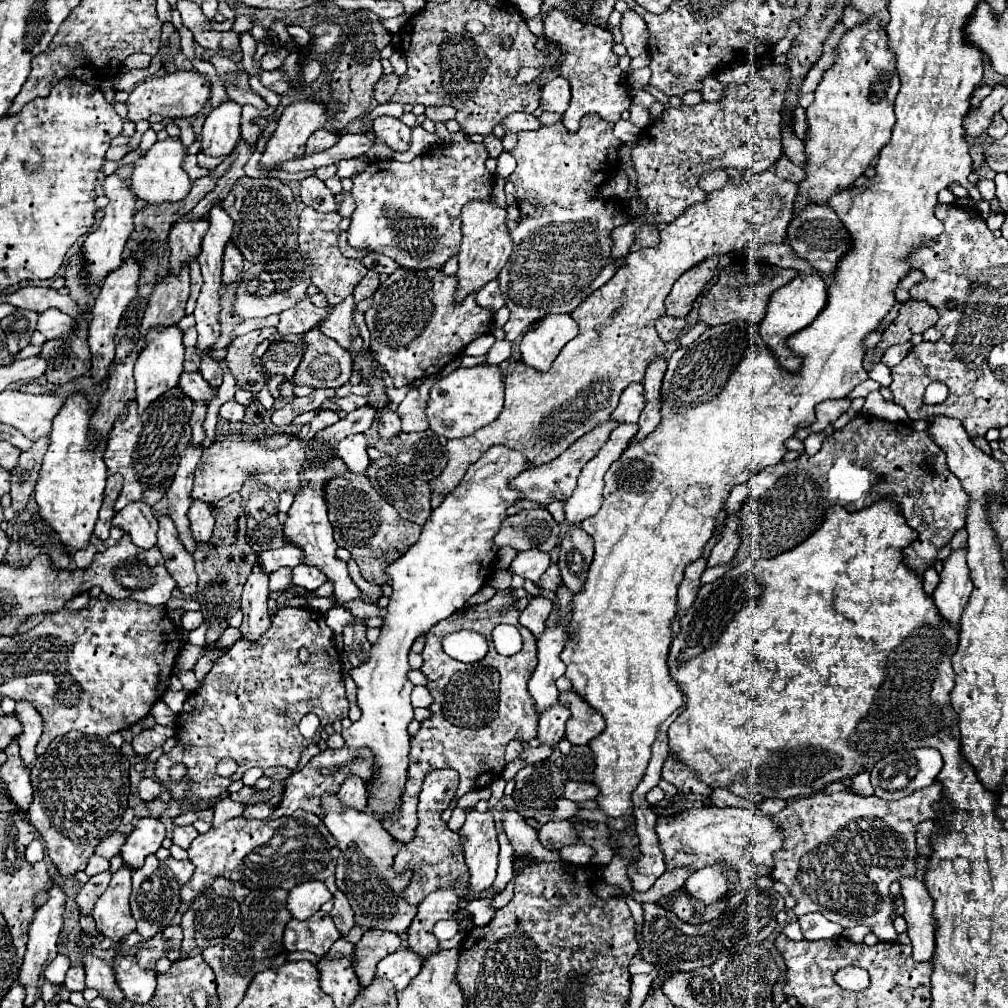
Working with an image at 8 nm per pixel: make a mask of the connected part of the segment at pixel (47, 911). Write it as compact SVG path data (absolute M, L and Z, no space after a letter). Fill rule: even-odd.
M51 886L47 890L47 902L41 904L41 908L35 910L33 920L29 922L29 942L27 942L27 952L23 958L23 966L19 970L19 982L25 986L25 1006L31 1006L39 998L39 988L41 988L41 974L45 966L57 956L57 940L63 928L63 912L65 912L65 892L61 886Z

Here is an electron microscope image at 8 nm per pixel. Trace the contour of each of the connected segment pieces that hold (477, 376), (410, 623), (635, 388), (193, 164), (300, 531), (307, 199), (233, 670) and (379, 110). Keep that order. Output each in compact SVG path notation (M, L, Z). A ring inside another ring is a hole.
M483 364L473 368L457 368L451 374L439 378L431 388L431 396L425 408L429 428L445 438L463 438L475 430L491 424L503 410L503 378L497 366Z
M491 446L489 452L483 454L483 458L479 458L473 466L469 466L465 478L441 502L441 506L431 512L427 524L423 526L419 540L411 546L411 550L405 552L399 560L391 562L385 570L389 574L391 586L393 586L393 594L391 594L389 606L387 606L389 614L383 618L381 636L371 648L369 662L363 662L361 666L351 670L351 678L357 684L357 706L361 708L361 718L357 722L353 722L351 728L341 732L345 746L355 746L355 748L365 746L373 752L373 776L365 784L367 786L367 808L381 822L397 818L399 808L401 808L401 794L405 792L405 786L407 786L407 768L409 768L407 724L413 720L413 706L411 706L413 682L407 678L407 672L409 672L407 654L411 650L411 644L419 634L425 634L439 620L449 618L457 610L463 610L467 600L487 582L487 576L491 576L493 562L497 556L497 546L493 544L493 536L499 530L501 522L507 518L505 510L515 500L523 498L517 490L511 490L507 484L525 468L527 468L527 460L517 450L511 450L507 446Z
M633 382L621 394L621 400L619 400L617 408L613 410L611 418L617 418L617 422L637 422L643 406L645 406L643 386L637 384L637 382Z
M187 155L187 158L183 160L183 168L185 168L185 172L189 174L191 182L195 182L195 180L197 180L197 178L201 178L201 176L209 176L209 174L213 174L213 170L205 170L203 166L199 166L199 164L197 164L195 155Z
M333 458L327 466L307 466L303 478L301 478L301 490L299 494L295 496L295 502L293 506L289 508L289 518L283 526L283 534L285 534L285 540L287 542L293 542L297 546L303 548L305 552L305 564L313 564L317 566L321 572L325 572L327 576L327 582L333 584L333 598L341 604L345 602L351 602L351 600L361 600L363 598L363 592L355 586L355 582L351 580L349 572L347 572L347 564L343 560L339 560L335 556L335 550L337 550L337 542L333 540L333 528L331 528L331 522L327 520L327 504L323 500L323 484L337 476L337 474L345 474L345 466L341 464L341 458Z
M317 176L303 178L299 182L299 194L301 194L301 200L303 200L305 206L311 206L311 208L315 208L319 212L337 210L333 194L327 190L323 180L319 180Z
M281 608L275 614L275 622L269 628L269 634L261 638L261 642L245 642L243 638L235 642L221 658L213 670L205 676L201 688L197 692L191 692L183 704L183 712L179 714L179 722L175 724L177 730L177 744L169 754L163 754L157 764L155 764L155 776L159 782L169 786L171 798L177 804L185 806L199 806L199 804L211 804L221 792L229 788L231 782L241 780L245 770L257 766L257 768L271 768L271 766L285 766L285 768L295 768L301 752L305 746L319 742L321 730L311 738L303 738L297 730L297 724L303 714L313 712L321 720L321 728L325 724L333 724L335 720L343 720L349 712L349 700L345 696L345 686L343 686L343 670L341 662L337 656L337 650L333 646L333 632L325 624L325 618L321 612L313 608ZM305 646L311 652L311 660L307 664L299 662L297 652L299 648ZM221 758L233 758L239 768L233 776L223 778L215 772L215 766ZM177 762L183 762L189 772L183 782L171 782L169 780L169 768Z
M388 102L386 104L378 105L368 115L367 121L373 121L379 116L388 115L395 118L401 118L404 114L404 106L400 103Z

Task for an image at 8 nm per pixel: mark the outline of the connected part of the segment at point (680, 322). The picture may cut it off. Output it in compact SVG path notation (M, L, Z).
M663 314L655 322L655 330L663 342L669 342L669 340L675 340L683 332L685 324L687 324L685 318L669 318L669 314Z

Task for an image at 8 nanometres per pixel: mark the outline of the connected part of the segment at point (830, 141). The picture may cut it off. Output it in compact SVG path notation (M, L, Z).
M871 18L847 30L835 52L835 64L825 72L815 90L815 102L807 108L807 136L803 140L807 164L805 178L799 182L799 194L807 196L815 204L827 204L831 196L851 188L853 182L865 174L879 150L889 142L895 124L893 102L899 92L899 76L893 54L887 50L887 34L877 20Z

